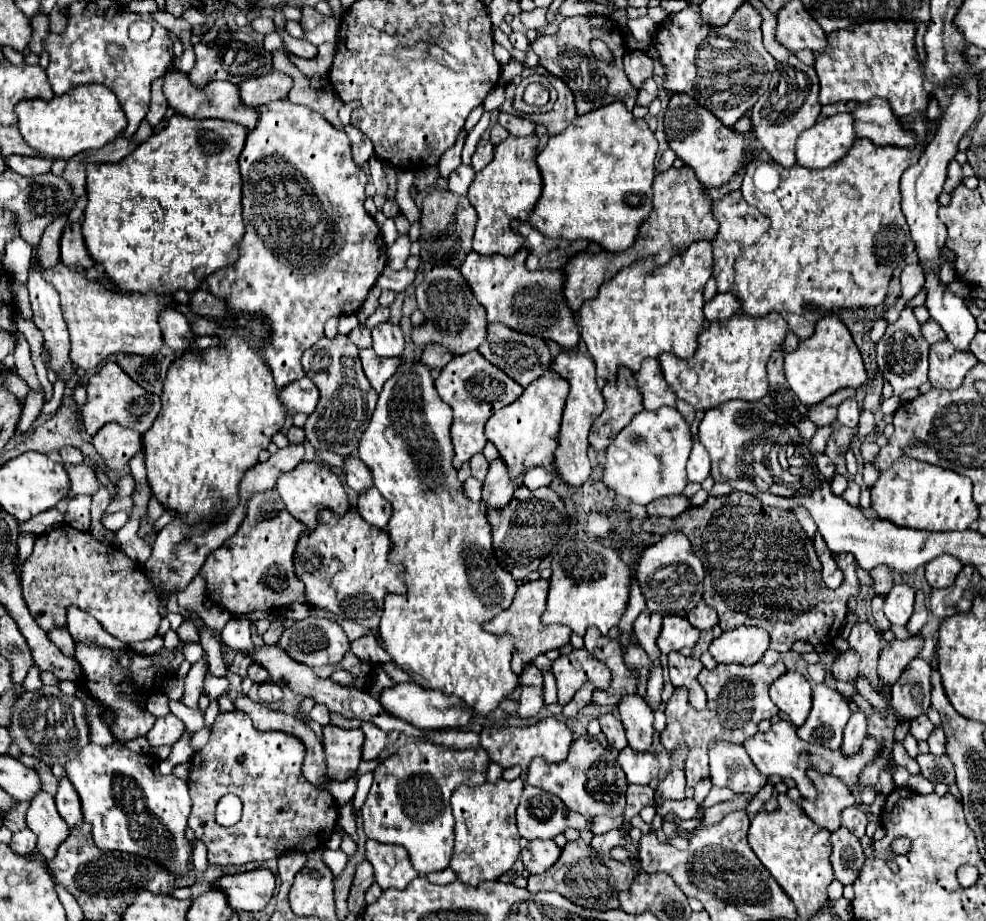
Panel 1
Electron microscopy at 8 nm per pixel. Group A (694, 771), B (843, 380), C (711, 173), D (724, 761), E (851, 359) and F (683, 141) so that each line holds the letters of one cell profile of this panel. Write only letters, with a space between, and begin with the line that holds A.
A
B E
C F
D

